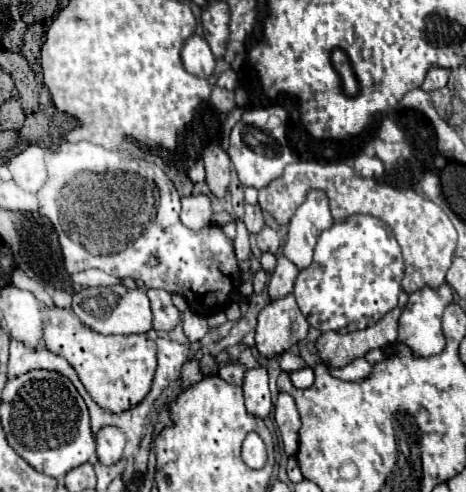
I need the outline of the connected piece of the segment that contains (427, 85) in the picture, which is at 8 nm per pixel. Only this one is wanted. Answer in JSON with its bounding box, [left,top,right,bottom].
[422,67,450,91]

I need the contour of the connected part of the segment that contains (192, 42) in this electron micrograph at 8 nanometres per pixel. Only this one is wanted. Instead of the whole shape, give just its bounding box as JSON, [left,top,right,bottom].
[180,35,216,77]

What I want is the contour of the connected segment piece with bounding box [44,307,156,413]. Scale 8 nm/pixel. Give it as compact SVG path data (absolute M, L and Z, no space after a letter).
M46 307L44 343L68 359L92 399L106 411L120 413L140 403L150 391L156 369L156 343L148 335L98 335L76 319L70 309Z

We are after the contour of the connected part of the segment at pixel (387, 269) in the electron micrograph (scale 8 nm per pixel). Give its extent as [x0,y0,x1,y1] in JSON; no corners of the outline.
[294,215,404,333]

